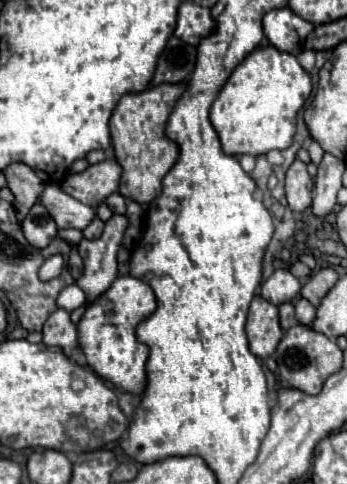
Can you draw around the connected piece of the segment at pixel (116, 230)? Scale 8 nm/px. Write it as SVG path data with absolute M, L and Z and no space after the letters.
M113 214L111 220L105 222L101 238L83 238L77 244L77 252L85 264L83 276L77 280L77 284L85 292L87 304L99 298L117 278L117 252L127 226L129 220L125 214Z

